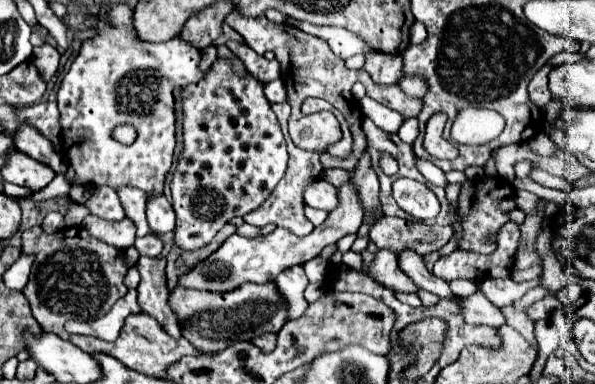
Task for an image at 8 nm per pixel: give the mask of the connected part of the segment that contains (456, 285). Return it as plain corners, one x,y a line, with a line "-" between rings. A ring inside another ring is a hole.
453,280
453,282
449,282
449,286
451,286
451,292
455,296
467,296
467,294
473,294
477,290
477,286
469,280

